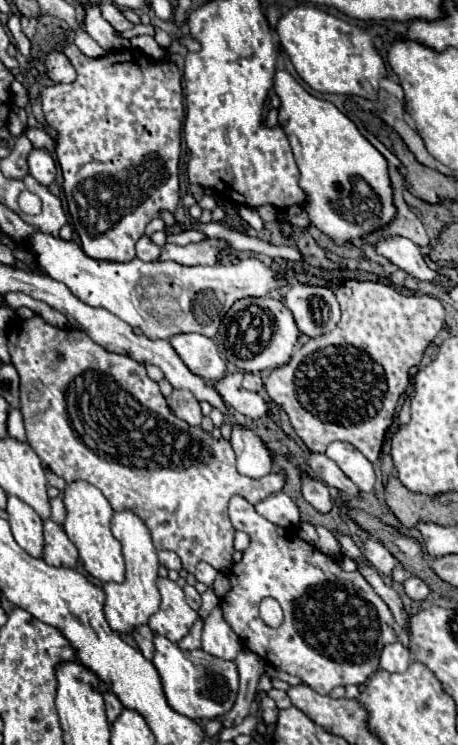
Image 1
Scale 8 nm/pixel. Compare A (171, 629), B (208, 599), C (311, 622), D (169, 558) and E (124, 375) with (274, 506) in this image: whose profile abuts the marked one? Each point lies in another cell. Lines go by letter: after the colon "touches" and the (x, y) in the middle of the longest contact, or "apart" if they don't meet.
A: apart
B: apart
C: touches (272, 521)
D: apart
E: touches (268, 497)

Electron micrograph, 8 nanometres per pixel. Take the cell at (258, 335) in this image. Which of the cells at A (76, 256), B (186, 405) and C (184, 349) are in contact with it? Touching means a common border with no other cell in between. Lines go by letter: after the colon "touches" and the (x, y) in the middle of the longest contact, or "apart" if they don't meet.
A: touches (232, 305)
B: apart
C: touches (218, 350)

